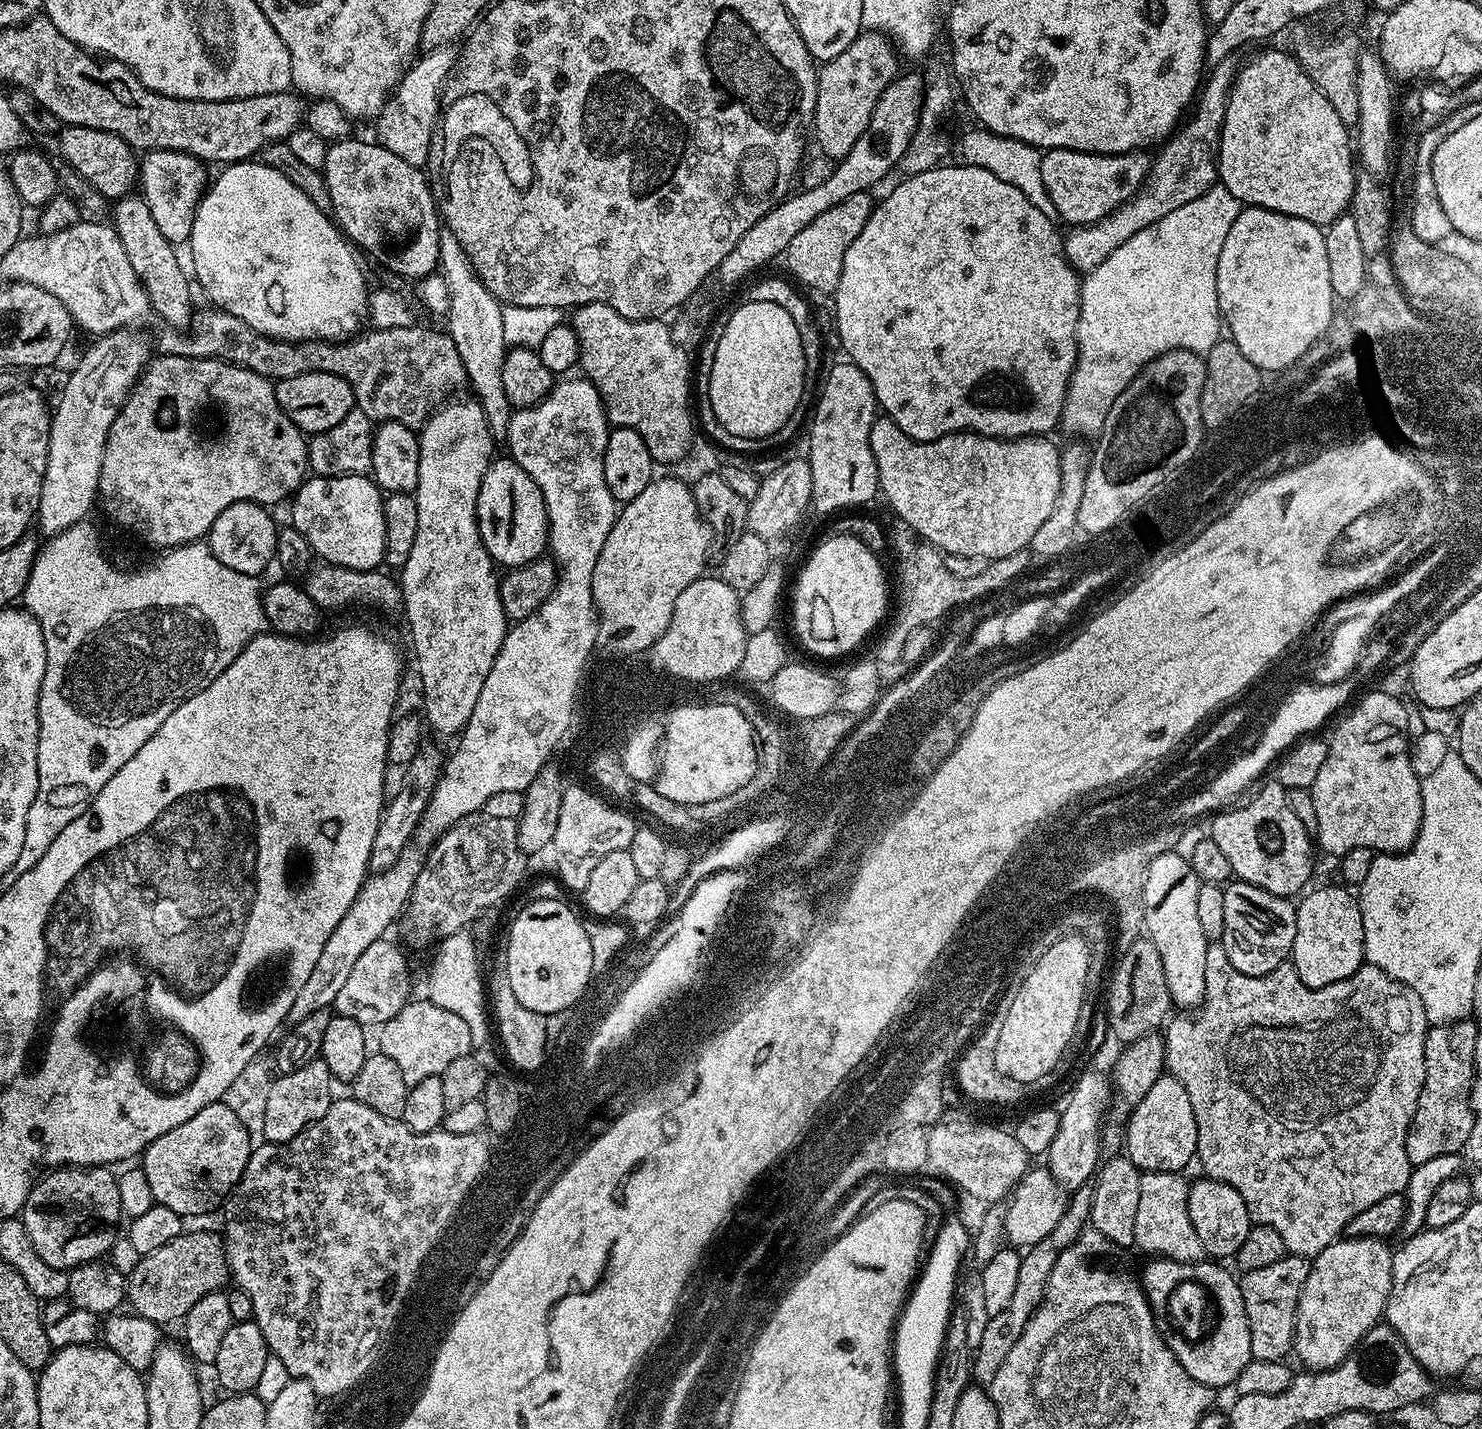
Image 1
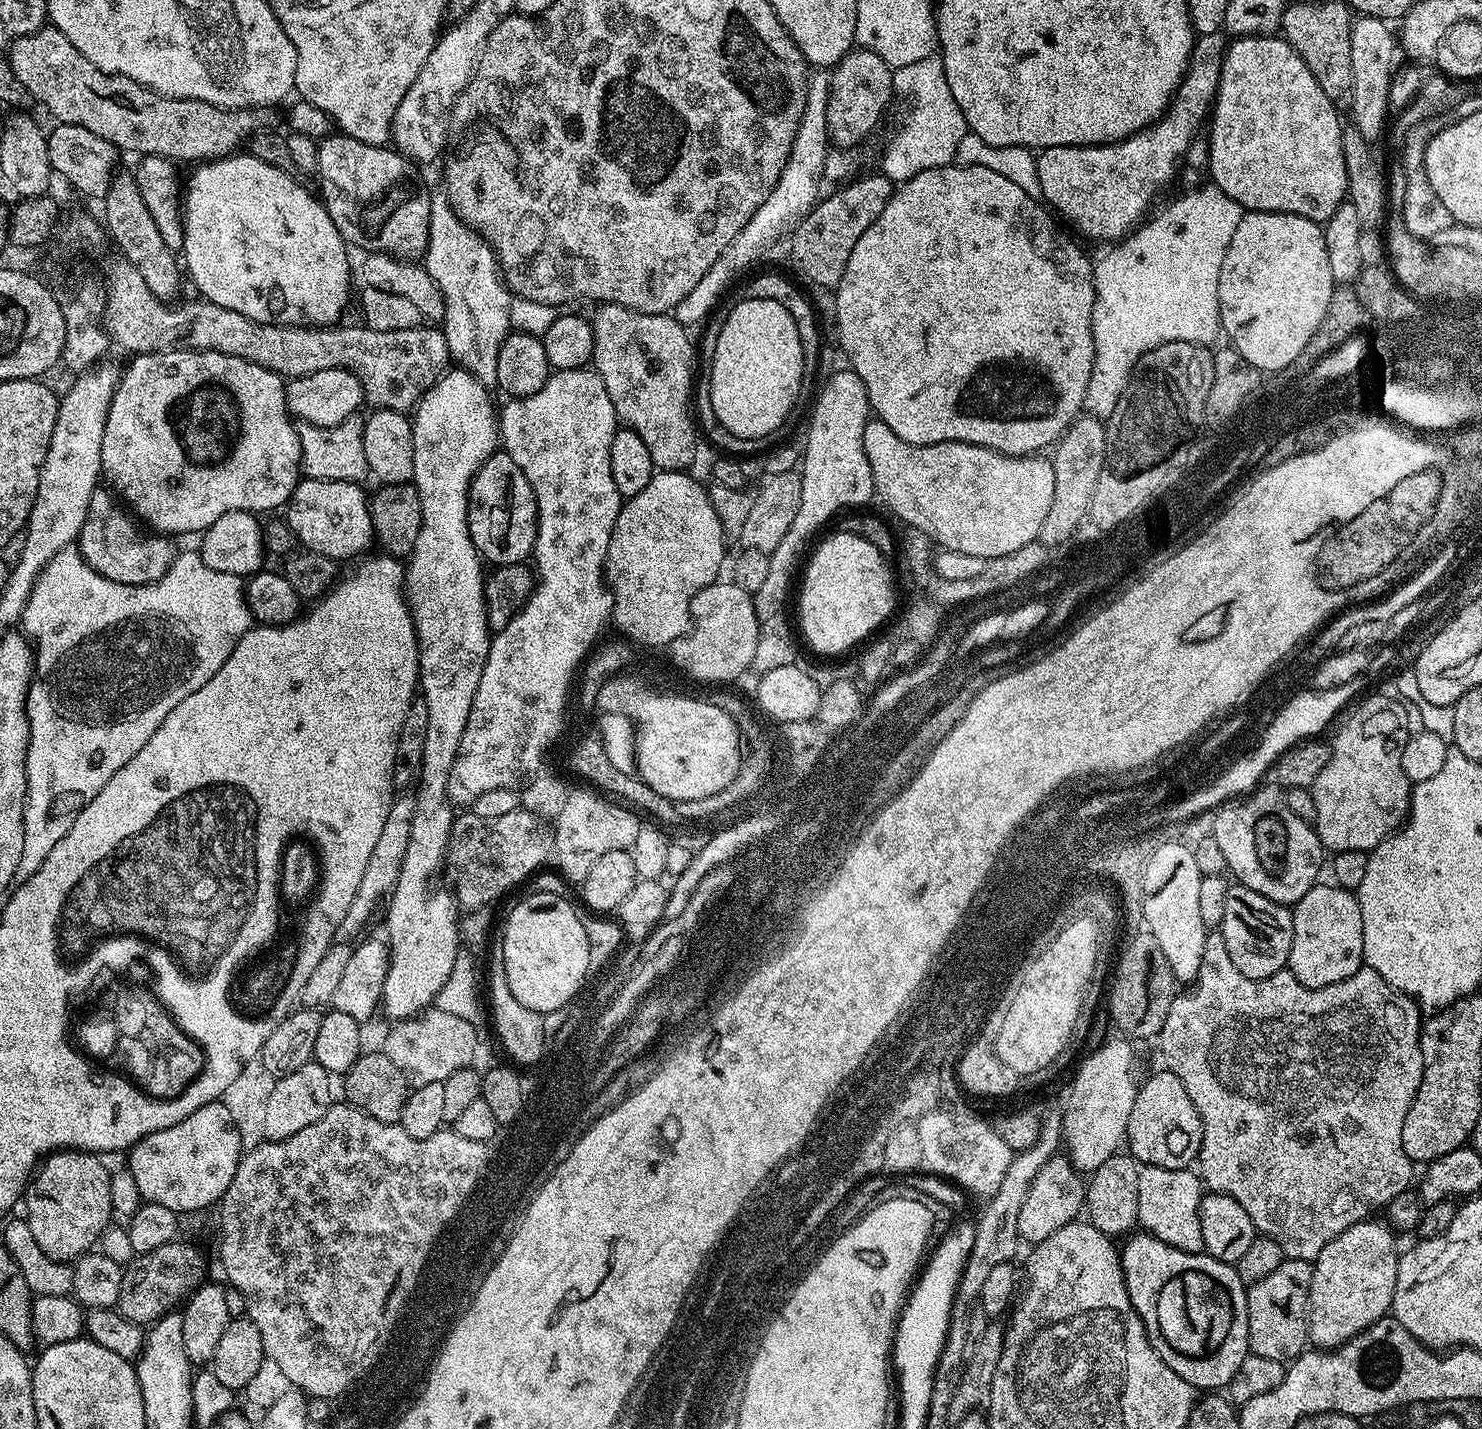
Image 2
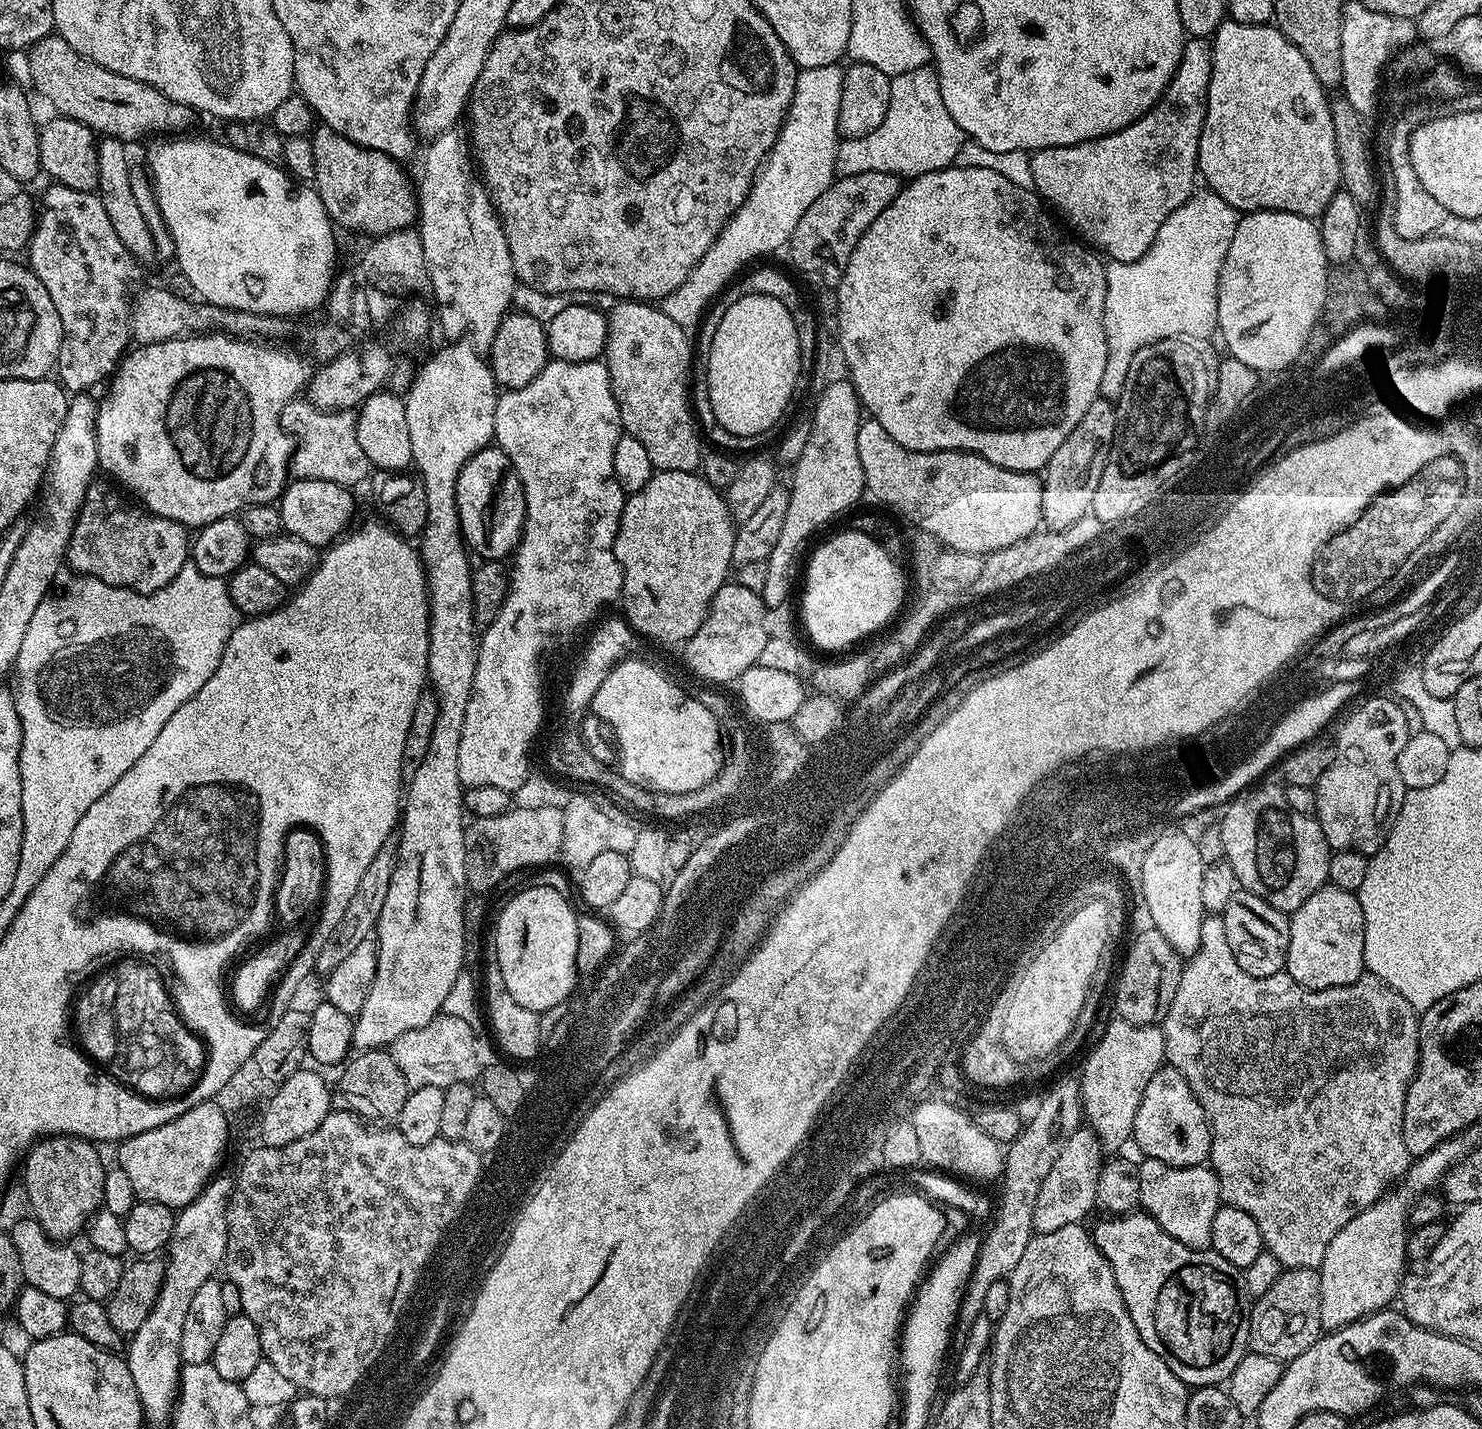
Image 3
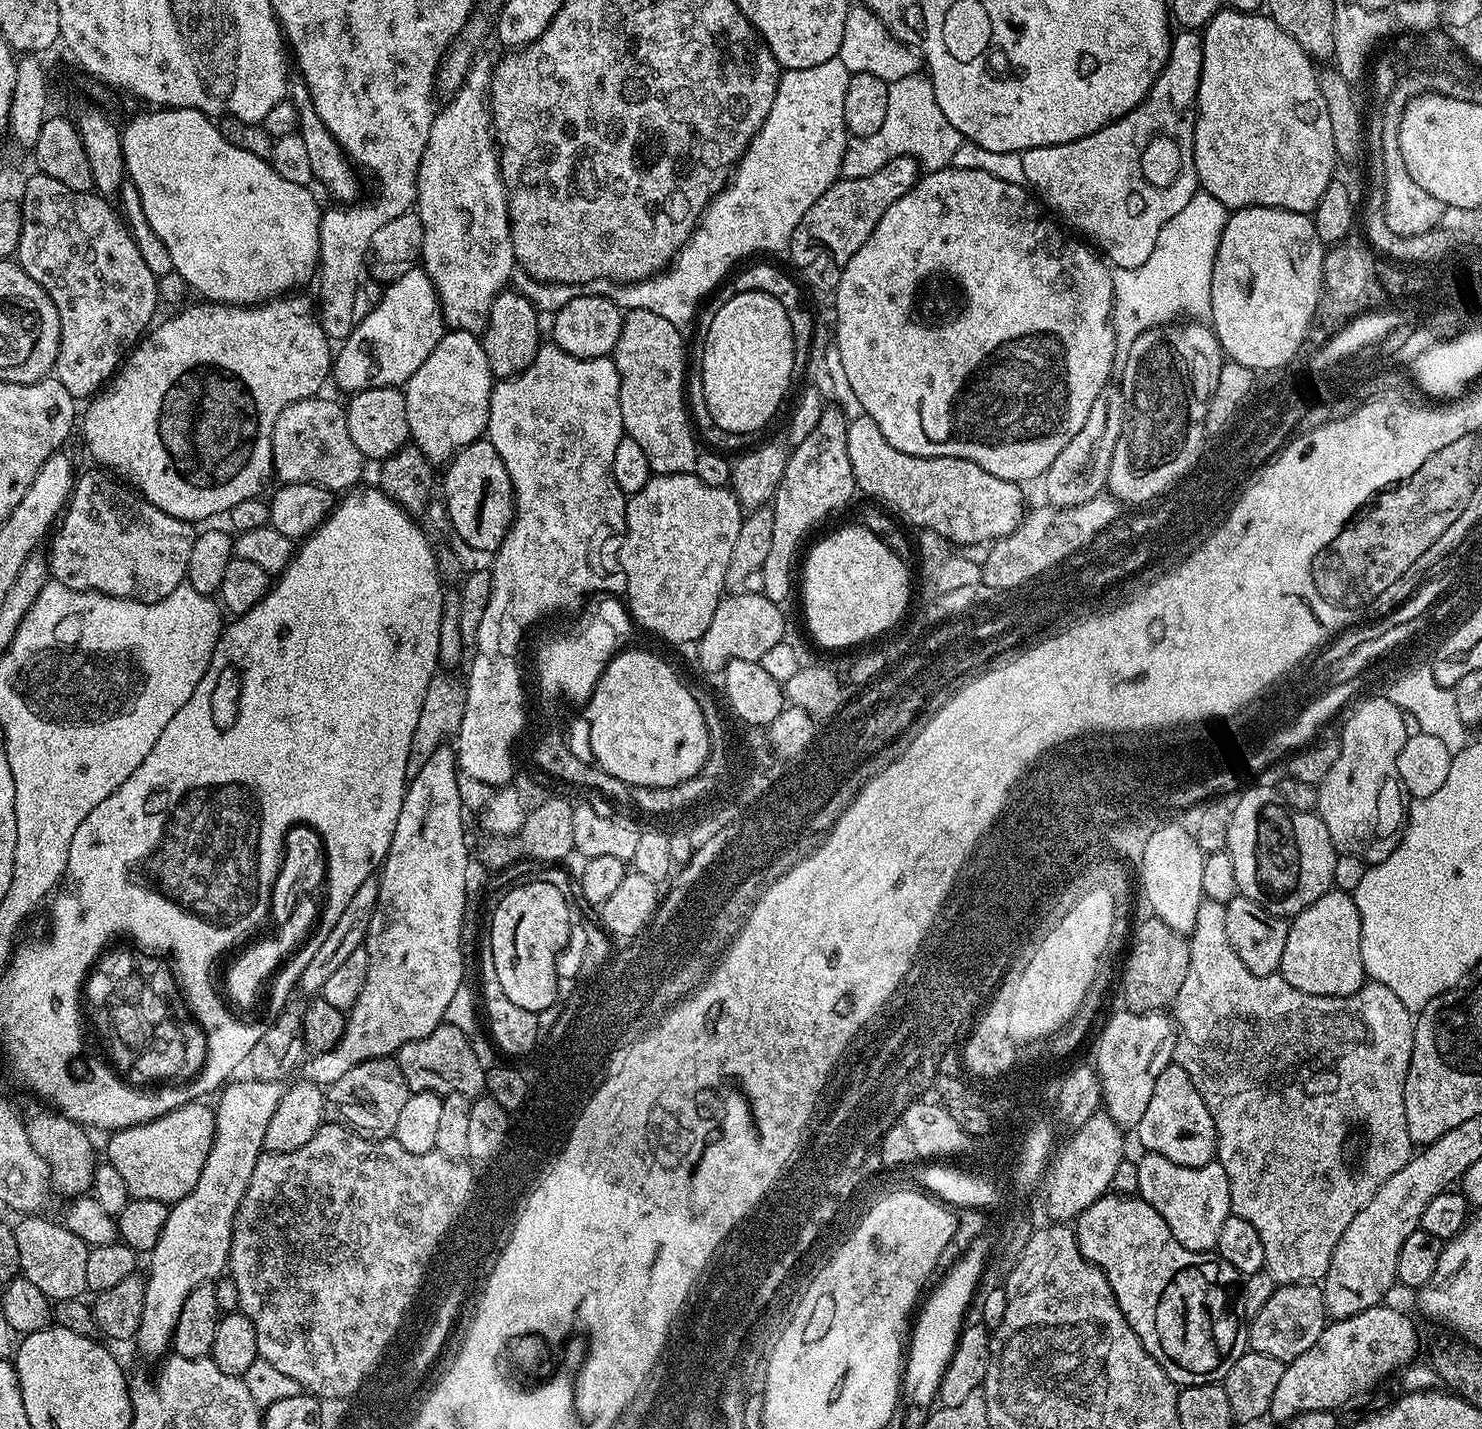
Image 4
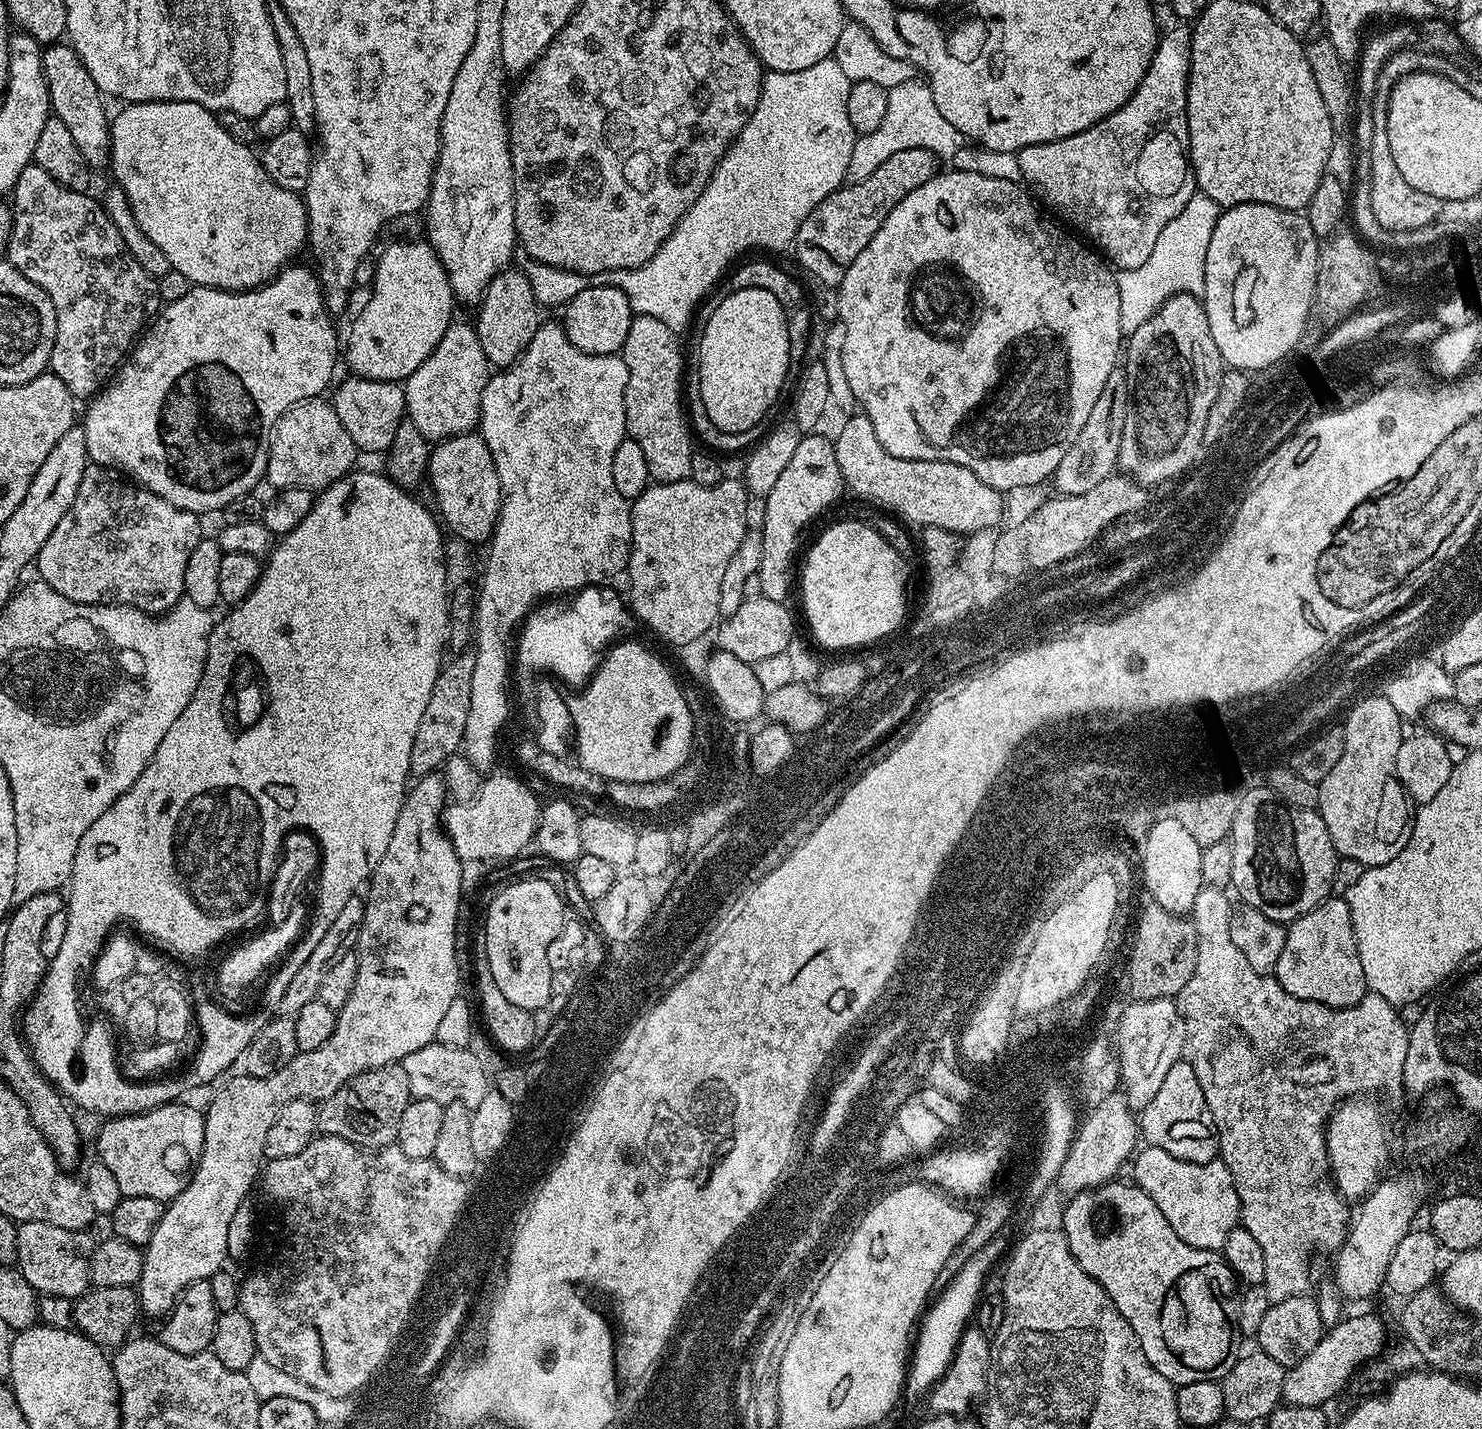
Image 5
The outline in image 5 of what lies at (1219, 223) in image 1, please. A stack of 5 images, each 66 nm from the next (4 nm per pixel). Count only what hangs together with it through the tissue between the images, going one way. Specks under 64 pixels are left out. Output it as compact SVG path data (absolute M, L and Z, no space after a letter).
M1203 194L1192 196L1182 214L1178 214L1174 222L1169 222L1162 234L1158 234L1158 242L1154 242L1150 258L1146 258L1142 266L1116 272L1125 334L1138 330L1138 326L1142 326L1142 322L1153 316L1171 296L1177 296L1179 292L1203 293L1206 249L1210 246L1210 234L1214 234L1221 211L1214 198Z

